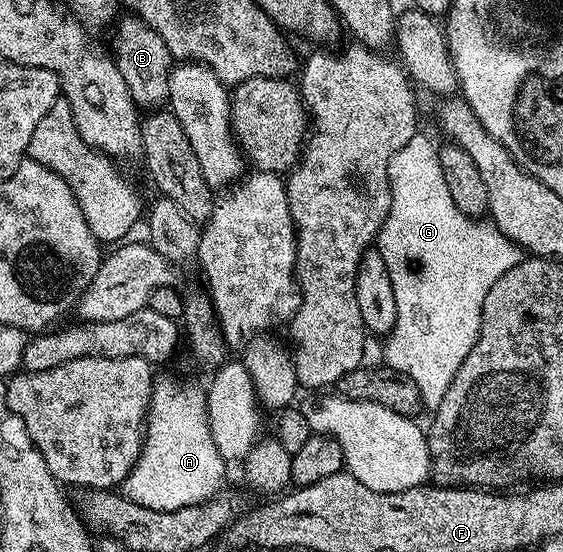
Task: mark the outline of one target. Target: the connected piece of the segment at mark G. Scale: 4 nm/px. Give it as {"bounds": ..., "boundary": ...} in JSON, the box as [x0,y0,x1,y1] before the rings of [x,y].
{"bounds":[376,134,524,410],"boundary":[[[425,134],[412,137],[408,146],[400,146],[400,150],[392,154],[388,178],[392,206],[384,226],[378,231],[376,247],[384,258],[384,266],[388,266],[388,278],[392,278],[396,326],[384,340],[384,364],[401,376],[407,376],[416,386],[423,405],[433,410],[440,406],[448,386],[452,386],[452,378],[456,378],[456,370],[460,370],[476,342],[488,290],[492,290],[500,274],[508,274],[512,266],[522,261],[524,253],[489,219],[465,216],[453,204],[438,161],[438,148]]]}

